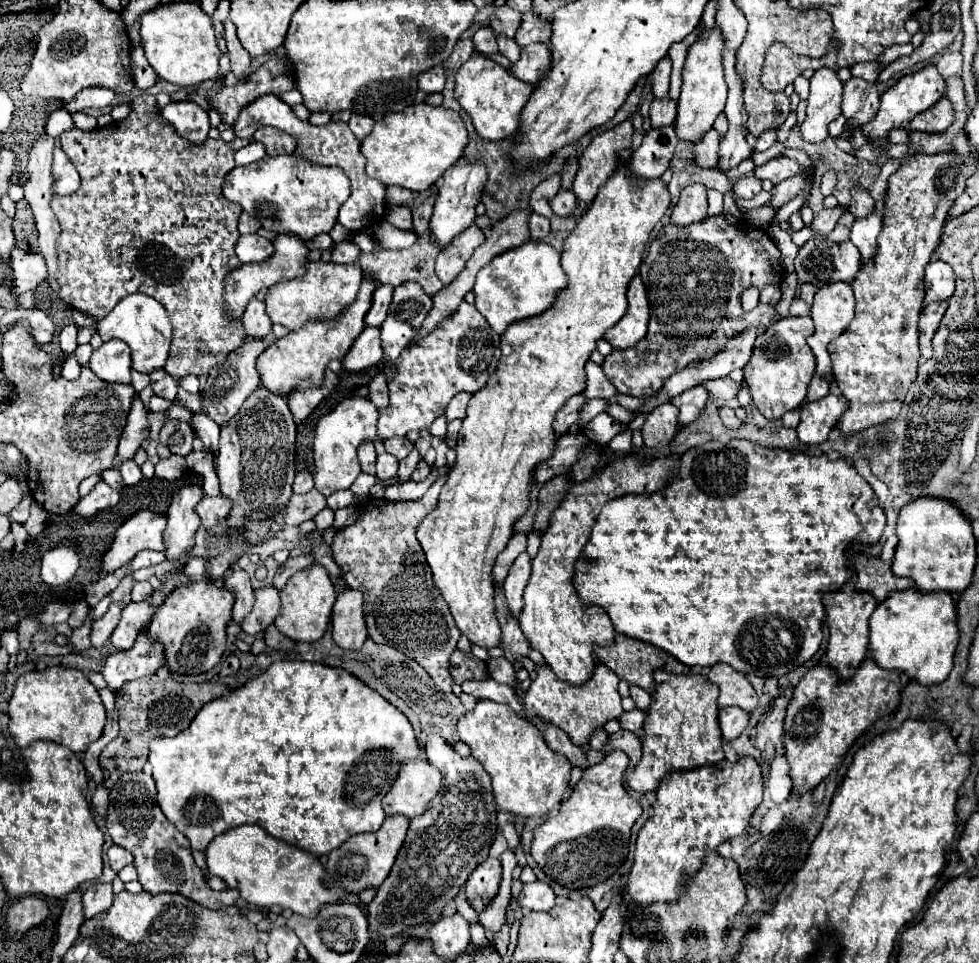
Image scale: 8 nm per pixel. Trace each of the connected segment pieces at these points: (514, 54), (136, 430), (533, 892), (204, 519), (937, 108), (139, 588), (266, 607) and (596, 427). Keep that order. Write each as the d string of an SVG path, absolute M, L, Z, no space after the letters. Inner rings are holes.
M497 36L497 44L499 44L499 52L501 52L501 54L511 62L511 64L517 62L521 48L515 44L515 40L505 38L505 36Z
M135 396L129 418L127 418L127 426L125 426L125 430L121 434L121 440L119 440L119 450L117 450L119 460L133 458L133 454L141 448L143 440L147 440L147 438L149 438L147 408L143 406L141 398Z
M533 882L533 884L523 884L519 904L523 908L535 910L535 912L549 912L555 906L555 894L553 888L545 882Z
M219 494L215 498L203 496L201 502L197 504L195 512L201 516L201 524L205 528L213 528L217 520L223 520L223 518L229 516L231 508L233 508L233 502L229 502L223 494Z
M947 96L941 98L941 102L933 104L929 110L917 114L917 118L911 120L911 130L921 132L943 132L953 124L953 106Z
M137 582L137 584L133 586L131 598L133 598L133 602L143 602L143 600L147 600L151 594L153 594L153 588L151 588L149 582Z
M273 586L255 590L255 606L253 610L247 614L247 618L241 622L241 630L251 634L251 636L259 636L267 630L267 626L273 624L273 620L277 618L279 610L281 610L281 602L279 602L279 592Z
M607 412L597 414L589 422L589 426L585 428L585 432L589 434L589 438L593 438L595 442L599 442L601 446L607 446L617 434L621 434L625 430L627 430L627 426L623 422L619 422L619 420L613 420L613 416L607 414Z

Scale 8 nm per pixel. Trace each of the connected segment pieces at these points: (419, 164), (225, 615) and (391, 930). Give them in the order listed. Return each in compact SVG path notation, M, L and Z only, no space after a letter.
M413 104L397 114L387 114L381 122L377 122L373 126L373 134L361 140L361 154L367 160L365 172L369 174L369 178L377 178L387 186L401 186L411 192L421 192L427 190L439 176L443 176L447 168L455 166L461 160L465 146L467 146L467 130L453 110L443 106Z
M209 578L193 580L189 586L179 586L157 608L149 624L153 640L165 646L167 666L177 674L201 674L211 670L225 652L225 628L231 622L233 592L225 590L221 582L209 582Z
M429 734L423 748L429 764L441 772L443 784L429 810L411 820L391 874L365 908L369 932L385 938L411 932L425 918L441 914L445 904L459 894L469 874L485 862L497 834L497 806L489 774L481 764L471 756L457 756L439 734Z

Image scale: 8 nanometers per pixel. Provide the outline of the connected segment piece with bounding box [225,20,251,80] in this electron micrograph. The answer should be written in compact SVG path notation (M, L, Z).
M225 22L225 40L227 40L227 52L231 58L231 72L237 76L237 80L247 78L249 74L249 66L251 66L251 56L249 52L241 46L241 42L237 40L235 34L235 26L233 22Z

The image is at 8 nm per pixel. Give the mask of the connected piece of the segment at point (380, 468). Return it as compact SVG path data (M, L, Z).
M381 454L377 456L377 478L379 480L387 480L387 478L395 478L397 476L397 468L399 468L399 460L393 458L391 454Z

